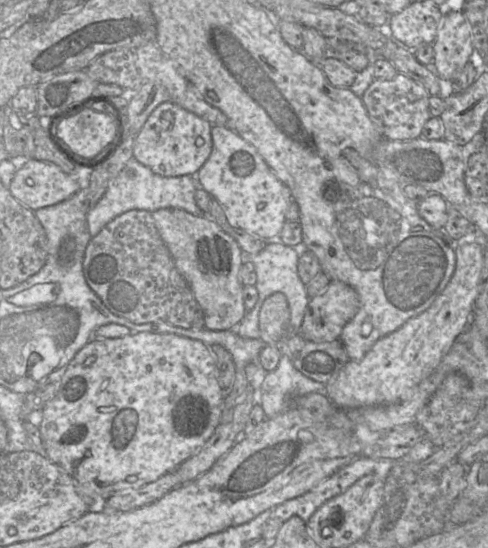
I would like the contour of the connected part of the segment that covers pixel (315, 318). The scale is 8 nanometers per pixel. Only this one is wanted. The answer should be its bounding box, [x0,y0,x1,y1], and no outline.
[299,281,359,342]

